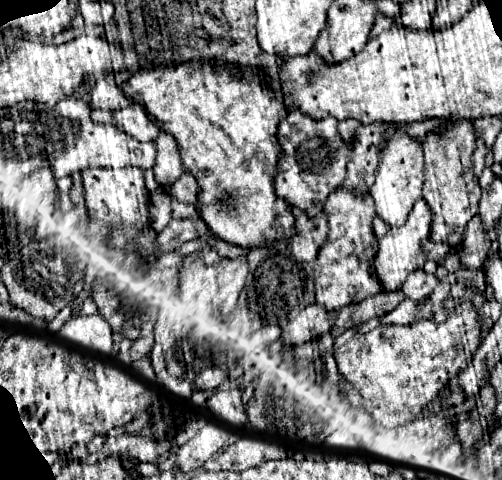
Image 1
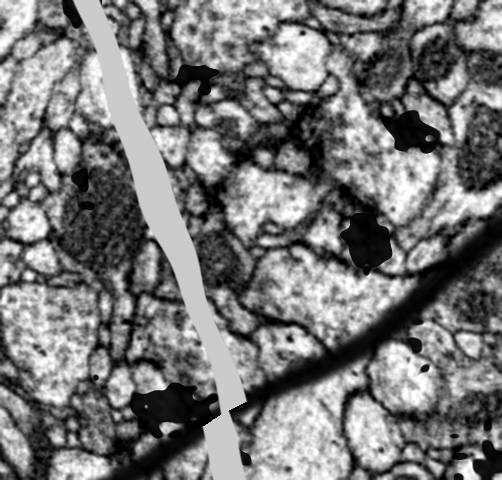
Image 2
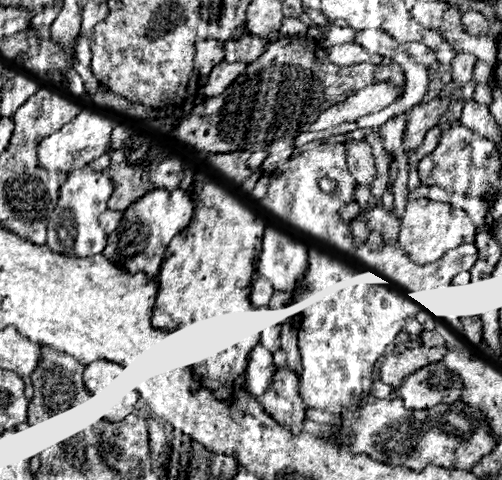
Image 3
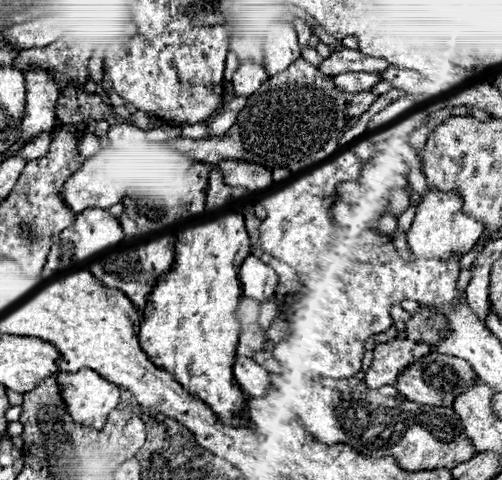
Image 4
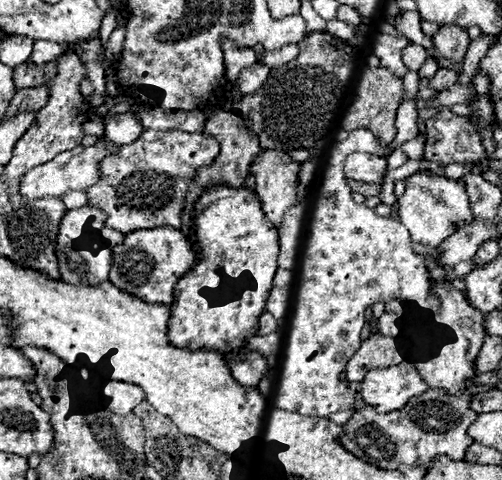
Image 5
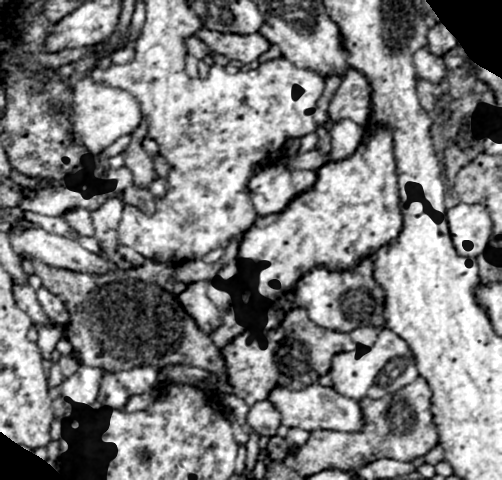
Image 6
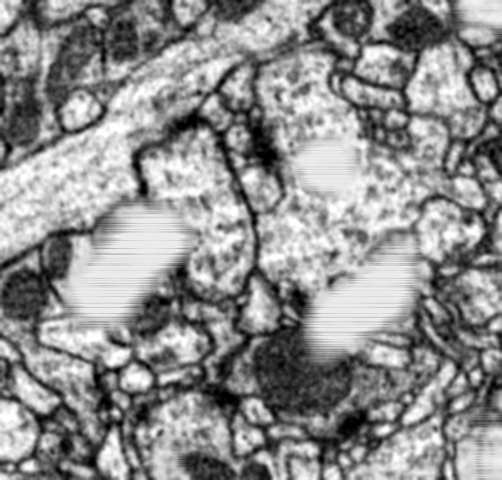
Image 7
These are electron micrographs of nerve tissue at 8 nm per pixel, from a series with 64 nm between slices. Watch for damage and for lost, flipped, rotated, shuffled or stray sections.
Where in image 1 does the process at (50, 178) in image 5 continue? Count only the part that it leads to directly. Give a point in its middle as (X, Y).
(400, 251)

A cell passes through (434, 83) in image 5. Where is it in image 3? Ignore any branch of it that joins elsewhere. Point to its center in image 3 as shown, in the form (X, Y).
(462, 68)

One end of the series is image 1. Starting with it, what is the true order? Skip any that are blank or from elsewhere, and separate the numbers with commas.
1, 2, 4, 6, 3, 7, 5

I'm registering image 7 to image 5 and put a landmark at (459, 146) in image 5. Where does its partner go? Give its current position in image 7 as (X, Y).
(486, 293)

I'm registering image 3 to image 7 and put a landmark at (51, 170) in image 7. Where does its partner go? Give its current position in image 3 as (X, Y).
(71, 326)

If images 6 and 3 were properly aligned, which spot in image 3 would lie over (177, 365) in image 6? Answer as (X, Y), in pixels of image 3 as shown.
(204, 108)

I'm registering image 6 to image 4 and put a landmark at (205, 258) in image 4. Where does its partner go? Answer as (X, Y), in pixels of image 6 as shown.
(294, 244)

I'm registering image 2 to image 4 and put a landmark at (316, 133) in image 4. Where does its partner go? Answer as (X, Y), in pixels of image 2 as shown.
(116, 191)

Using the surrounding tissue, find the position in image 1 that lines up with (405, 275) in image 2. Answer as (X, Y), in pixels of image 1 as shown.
(174, 133)

